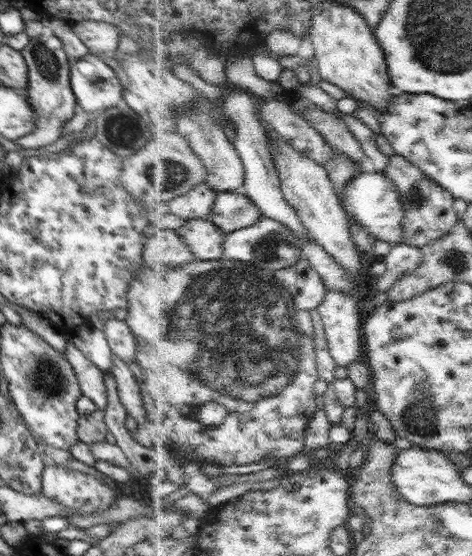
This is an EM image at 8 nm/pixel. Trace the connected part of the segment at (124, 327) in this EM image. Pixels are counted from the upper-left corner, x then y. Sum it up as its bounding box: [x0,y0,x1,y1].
[103,315,138,366]

